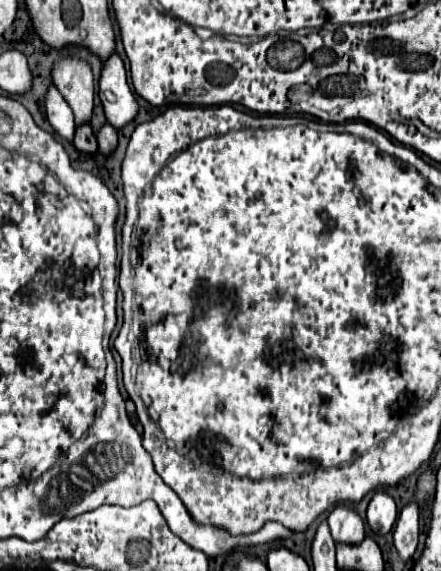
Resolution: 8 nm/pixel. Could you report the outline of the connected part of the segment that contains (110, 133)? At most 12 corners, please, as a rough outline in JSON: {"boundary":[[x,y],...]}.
{"boundary":[[104,125],[98,131],[98,149],[110,155],[116,145],[116,129]]}

